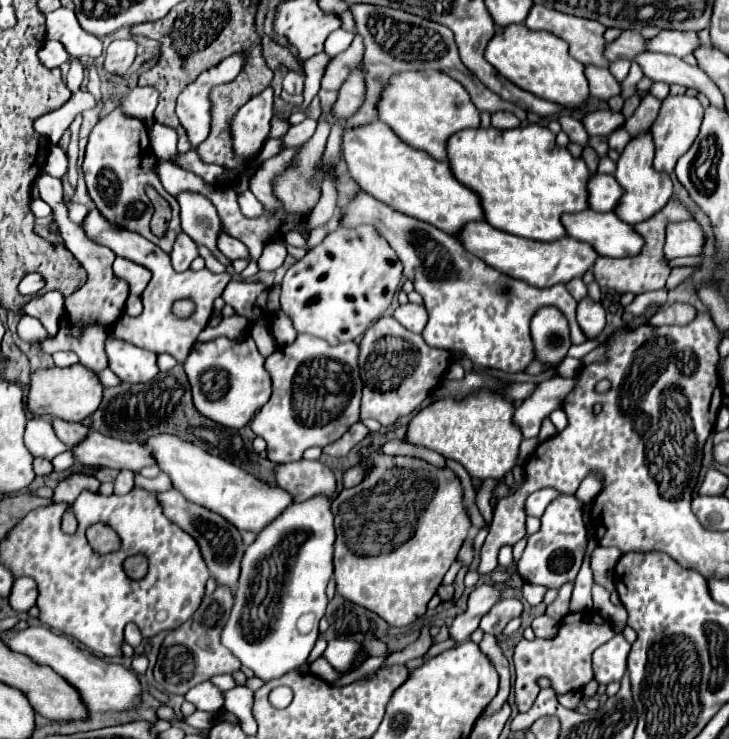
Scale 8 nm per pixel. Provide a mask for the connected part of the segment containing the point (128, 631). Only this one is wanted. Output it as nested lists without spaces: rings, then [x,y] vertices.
[[[128,623],[128,625],[124,627],[124,639],[126,639],[126,643],[130,643],[132,647],[138,647],[138,645],[142,643],[142,635],[140,635],[140,631],[138,631],[138,627],[136,627],[134,623]]]

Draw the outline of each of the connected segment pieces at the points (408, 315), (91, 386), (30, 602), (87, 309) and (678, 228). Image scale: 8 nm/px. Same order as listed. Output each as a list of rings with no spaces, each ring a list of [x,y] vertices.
[[[414,303],[400,305],[394,311],[394,317],[396,317],[396,321],[400,321],[412,333],[422,333],[422,329],[424,329],[424,325],[428,321],[426,309],[422,305],[414,305]]]
[[[82,363],[58,369],[40,369],[32,373],[30,381],[30,393],[28,393],[28,409],[34,415],[50,415],[60,417],[64,421],[84,421],[88,415],[92,415],[100,401],[102,401],[102,383],[98,375],[90,369],[86,369]]]
[[[18,577],[12,585],[10,593],[10,605],[14,611],[28,611],[30,607],[36,605],[38,597],[38,585],[30,577]]]
[[[100,245],[82,247],[78,261],[88,271],[88,281],[66,299],[66,319],[70,323],[84,323],[84,325],[98,323],[104,329],[108,329],[122,317],[124,303],[128,299],[128,285],[122,279],[116,279],[116,275],[112,275],[114,255],[106,247]]]
[[[676,221],[666,227],[664,255],[668,259],[698,255],[704,247],[704,233],[696,221]]]

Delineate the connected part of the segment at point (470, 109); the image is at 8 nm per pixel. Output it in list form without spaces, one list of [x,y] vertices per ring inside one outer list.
[[[442,71],[394,73],[382,89],[376,111],[378,121],[386,123],[404,143],[440,161],[446,161],[446,141],[450,135],[480,125],[480,111],[470,101],[468,91]]]

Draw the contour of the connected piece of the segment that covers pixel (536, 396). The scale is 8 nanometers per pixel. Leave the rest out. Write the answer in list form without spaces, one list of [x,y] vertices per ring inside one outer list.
[[[556,375],[536,385],[534,393],[516,409],[514,415],[514,421],[516,425],[520,425],[524,438],[534,438],[538,435],[540,421],[562,405],[564,397],[574,389],[574,385],[576,385],[576,375],[572,379]]]

